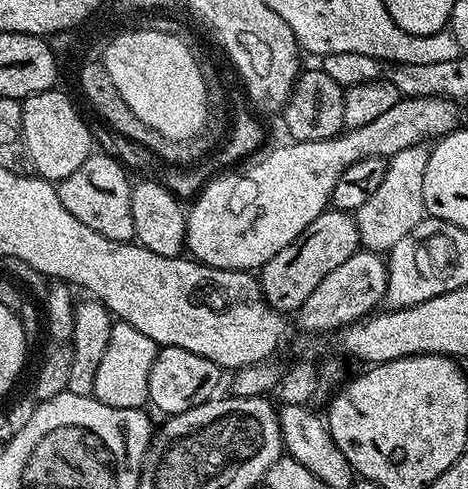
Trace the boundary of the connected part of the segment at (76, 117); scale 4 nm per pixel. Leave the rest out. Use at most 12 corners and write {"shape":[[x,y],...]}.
{"shape":[[61,89],[22,102],[40,178],[71,177],[95,135]]}

